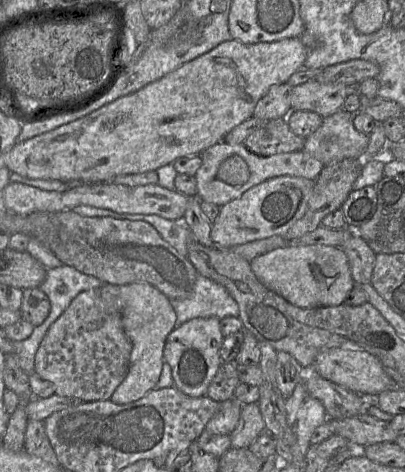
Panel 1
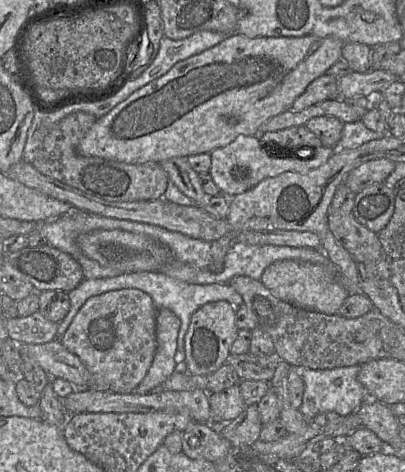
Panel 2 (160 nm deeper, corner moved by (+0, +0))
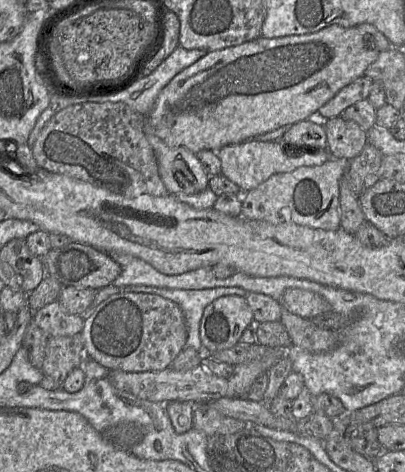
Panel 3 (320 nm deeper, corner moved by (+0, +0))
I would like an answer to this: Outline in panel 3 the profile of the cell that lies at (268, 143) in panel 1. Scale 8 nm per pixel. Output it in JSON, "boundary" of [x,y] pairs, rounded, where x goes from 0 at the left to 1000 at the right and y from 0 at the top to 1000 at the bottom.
{"boundary":[[[775,246],[721,263],[696,288],[696,303],[723,307],[731,318],[783,311],[807,318],[807,290],[795,254]]]}

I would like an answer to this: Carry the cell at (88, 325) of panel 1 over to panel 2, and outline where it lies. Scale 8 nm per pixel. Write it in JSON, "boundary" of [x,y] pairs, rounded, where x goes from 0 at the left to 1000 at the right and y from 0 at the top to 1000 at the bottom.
{"boundary":[[[299,612],[217,631],[153,714],[156,733],[198,758],[222,792],[217,824],[319,835],[360,797],[383,754],[390,653],[358,619]]]}

